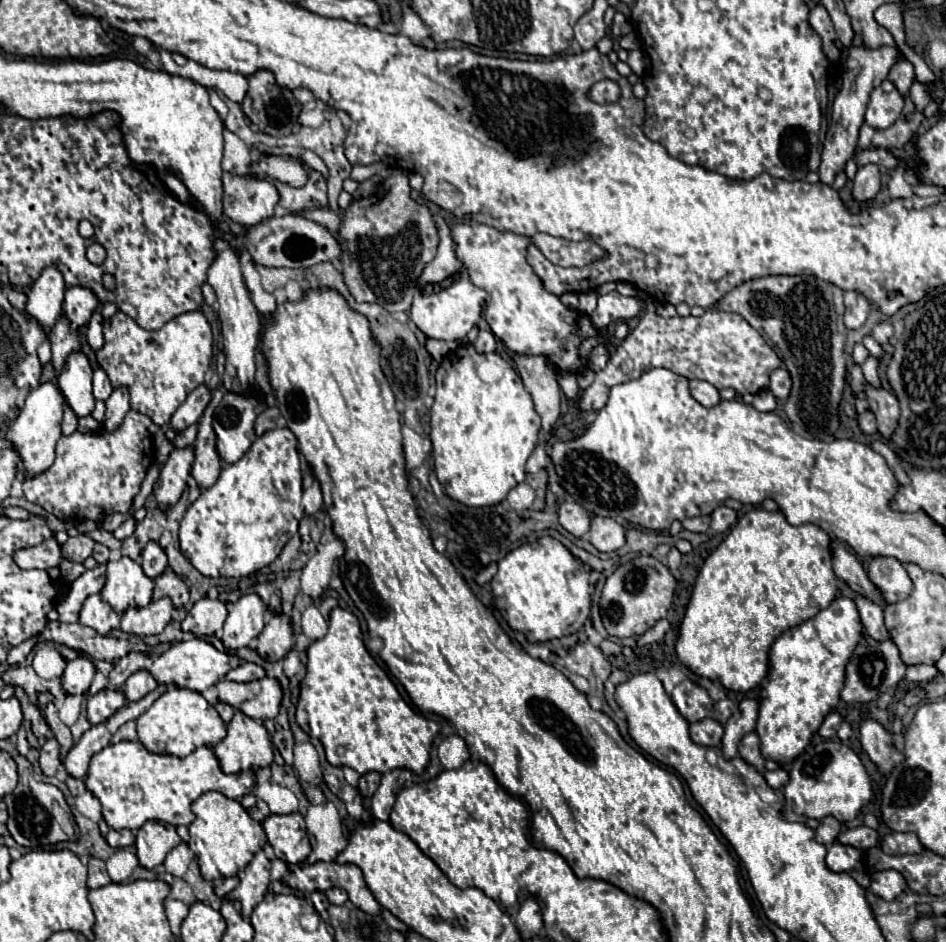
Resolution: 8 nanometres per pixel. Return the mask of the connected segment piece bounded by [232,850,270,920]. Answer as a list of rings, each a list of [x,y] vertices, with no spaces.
[[[260,850],[252,862],[244,868],[240,884],[232,890],[232,900],[240,904],[240,914],[244,920],[250,918],[252,908],[262,902],[270,884],[270,860]]]

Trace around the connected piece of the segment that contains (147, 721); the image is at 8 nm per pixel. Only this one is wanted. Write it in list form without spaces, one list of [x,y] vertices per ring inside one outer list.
[[[172,688],[164,692],[138,720],[138,740],[150,750],[158,754],[174,754],[174,756],[188,756],[198,746],[216,746],[226,736],[226,724],[222,722],[220,714],[208,700],[194,690]]]

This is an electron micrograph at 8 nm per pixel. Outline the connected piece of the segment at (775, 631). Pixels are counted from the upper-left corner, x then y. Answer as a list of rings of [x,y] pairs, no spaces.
[[[764,508],[748,510],[738,520],[738,524],[730,530],[726,540],[706,558],[706,562],[704,562],[698,578],[696,578],[696,584],[694,584],[694,590],[692,590],[692,596],[690,596],[690,602],[688,602],[688,614],[682,620],[678,642],[676,642],[676,652],[678,652],[678,658],[682,660],[682,664],[692,668],[698,676],[704,676],[704,678],[710,678],[710,680],[718,680],[724,688],[734,690],[734,692],[748,692],[754,686],[758,686],[762,682],[762,678],[768,674],[770,662],[766,662],[766,654],[770,654],[768,650],[774,644],[774,640],[780,634],[784,634],[788,628],[798,626],[800,622],[812,618],[814,614],[818,614],[820,610],[830,606],[830,602],[836,598],[836,594],[838,594],[838,578],[836,578],[836,574],[832,570],[832,550],[830,550],[830,544],[832,544],[832,538],[830,538],[828,532],[824,532],[822,528],[818,528],[814,524],[792,526],[792,524],[786,522],[786,518],[782,518],[782,510],[774,510],[774,512],[768,512]]]

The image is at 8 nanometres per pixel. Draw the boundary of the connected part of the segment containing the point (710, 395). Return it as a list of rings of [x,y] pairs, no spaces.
[[[690,380],[690,392],[706,408],[712,408],[718,402],[722,402],[718,388],[714,388],[710,382],[704,382],[704,380]]]

